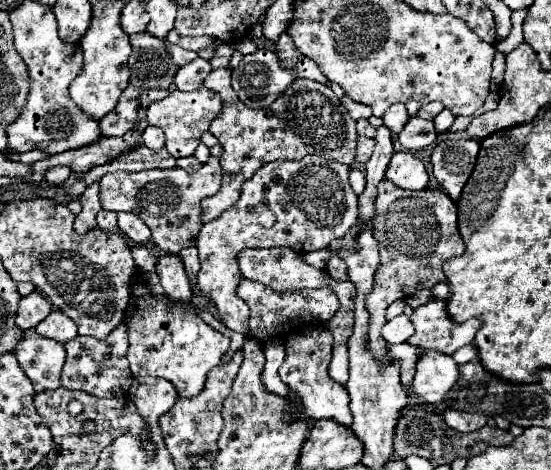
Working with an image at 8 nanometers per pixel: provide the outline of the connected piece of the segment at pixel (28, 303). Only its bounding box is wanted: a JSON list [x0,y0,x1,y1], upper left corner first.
[16,291,52,331]

